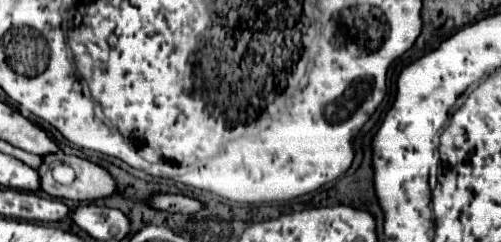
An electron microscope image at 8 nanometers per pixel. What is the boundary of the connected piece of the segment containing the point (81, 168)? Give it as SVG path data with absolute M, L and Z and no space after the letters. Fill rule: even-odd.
M65 153L47 155L45 163L37 169L41 175L41 189L57 199L71 201L97 201L111 197L117 191L115 177L101 165ZM57 165L69 165L75 169L77 179L73 185L61 185L53 177L53 169Z

